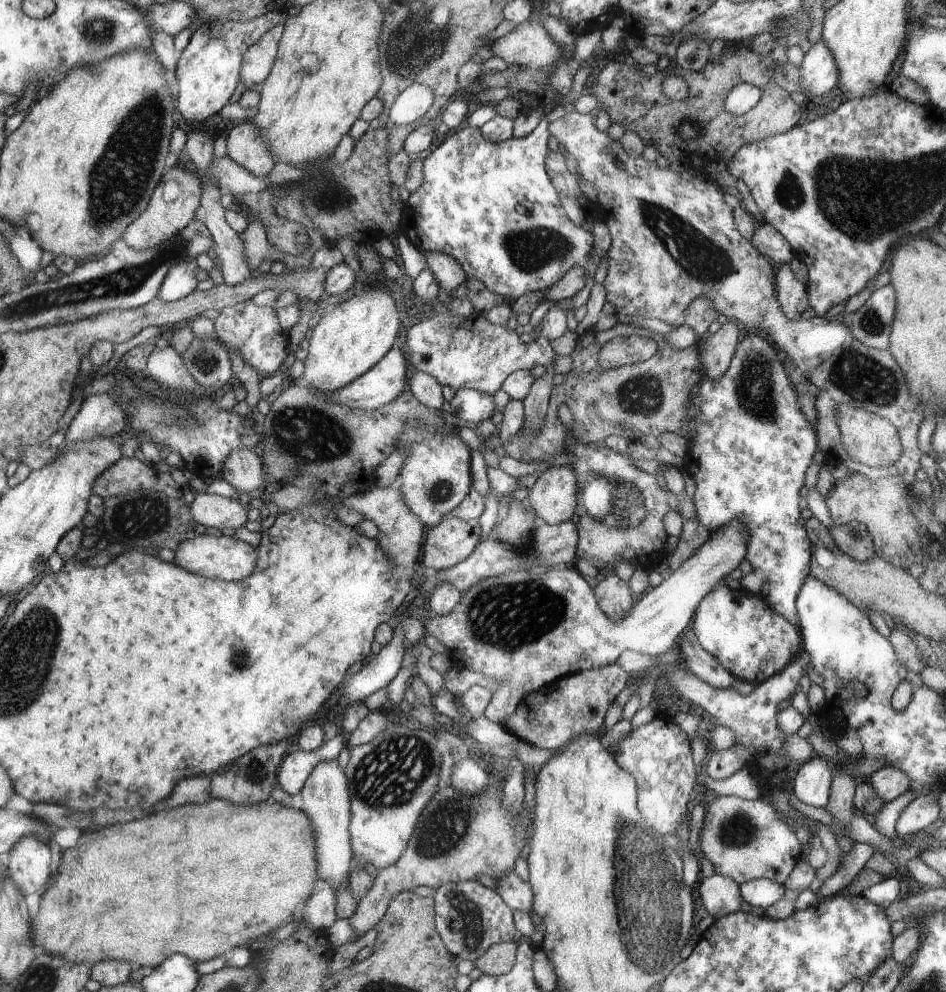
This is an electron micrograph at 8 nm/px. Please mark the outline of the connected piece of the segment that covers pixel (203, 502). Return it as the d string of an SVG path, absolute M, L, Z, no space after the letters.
M197 493L189 505L192 518L206 528L240 528L247 521L247 510L238 502L219 495Z

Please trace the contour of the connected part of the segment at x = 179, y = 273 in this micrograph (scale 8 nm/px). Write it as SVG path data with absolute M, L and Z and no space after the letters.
M186 257L181 263L174 264L166 273L158 297L166 302L174 302L196 291L198 280L196 257Z

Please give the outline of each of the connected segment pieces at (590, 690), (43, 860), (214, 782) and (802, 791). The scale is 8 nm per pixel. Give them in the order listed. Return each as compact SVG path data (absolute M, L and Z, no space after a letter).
M616 663L563 676L551 685L526 693L504 724L512 735L524 742L548 750L561 749L582 733L600 735L608 708L616 702L616 696L630 686L630 680L628 673Z
M35 835L23 837L15 848L8 852L11 856L7 865L9 878L23 894L44 894L50 886L48 880L52 876L52 854L48 844L43 843Z
M288 739L274 744L263 744L244 754L238 760L224 765L210 774L211 798L229 800L236 805L248 806L267 801L271 796L272 787L276 784L279 766L288 750Z
M816 756L798 766L793 790L800 802L820 808L829 801L833 766L830 761Z

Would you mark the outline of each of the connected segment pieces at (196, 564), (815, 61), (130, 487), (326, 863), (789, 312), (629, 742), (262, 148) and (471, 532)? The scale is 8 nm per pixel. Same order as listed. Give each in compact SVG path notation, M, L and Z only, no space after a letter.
M196 535L181 542L175 552L175 561L180 563L181 567L194 574L221 581L242 581L251 576L258 566L257 550L254 547L240 539L224 535Z
M823 40L811 46L799 70L799 87L806 99L822 96L838 84L836 61Z
M123 456L101 472L93 482L93 492L103 499L125 495L138 489L161 492L176 500L182 499L184 494L184 487L174 482L169 469L155 466L150 462L142 462L136 457Z
M338 758L319 762L306 779L300 792L303 803L300 808L309 816L316 834L317 870L320 879L328 881L337 890L335 911L338 919L347 919L358 909L358 901L347 889L346 877L355 859L354 848L351 846L351 798L347 775L338 763Z
M789 263L781 264L775 271L776 298L781 309L790 320L800 319L800 315L809 306L807 288L800 282Z
M660 713L648 724L632 730L624 736L613 754L622 770L634 777L638 784L638 808L648 826L658 834L674 834L686 815L688 796L697 784L697 766L692 760L688 736L670 718Z
M240 120L227 137L226 155L256 177L266 178L276 164L255 124Z
M456 517L430 526L425 531L422 562L437 571L458 565L478 548L480 532L478 520L466 522Z

